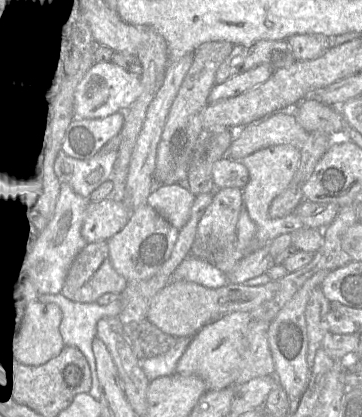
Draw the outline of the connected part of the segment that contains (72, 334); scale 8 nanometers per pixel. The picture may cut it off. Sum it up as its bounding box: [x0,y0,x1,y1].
[33,294,121,401]

